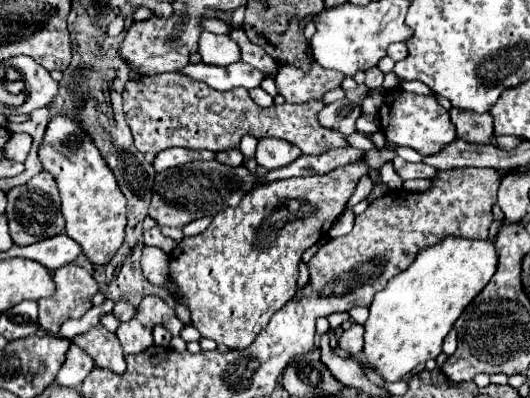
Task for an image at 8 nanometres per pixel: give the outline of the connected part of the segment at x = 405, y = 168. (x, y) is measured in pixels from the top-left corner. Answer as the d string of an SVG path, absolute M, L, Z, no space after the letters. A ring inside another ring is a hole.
M396 157L392 161L392 165L394 165L394 171L402 177L402 181L408 181L408 179L432 179L438 173L436 169L432 169L426 163L408 163L402 157Z

